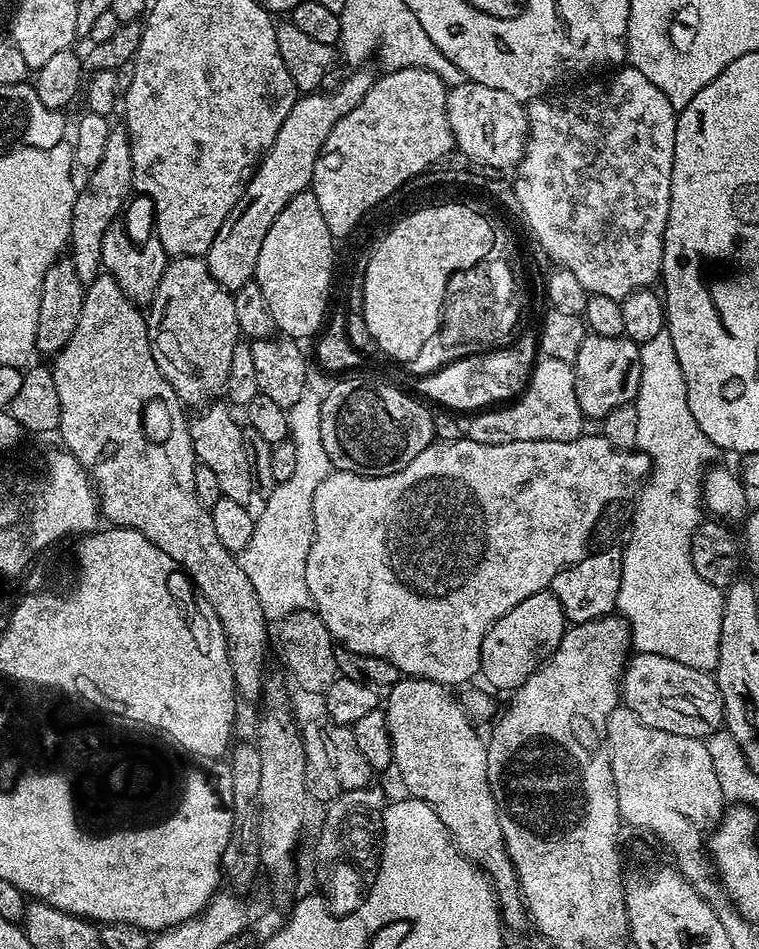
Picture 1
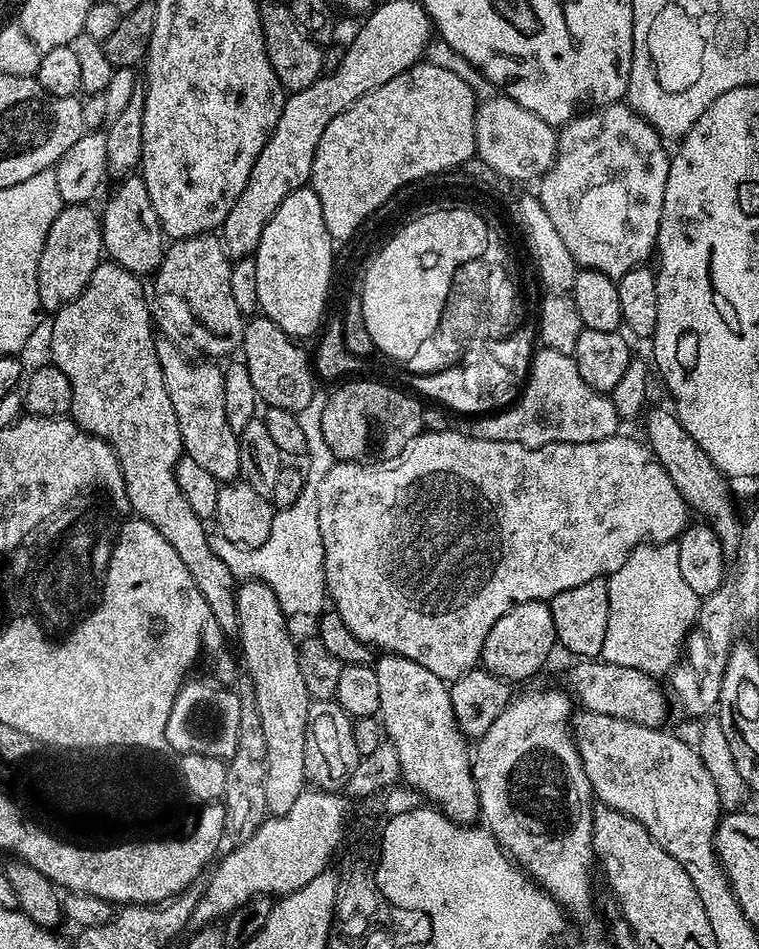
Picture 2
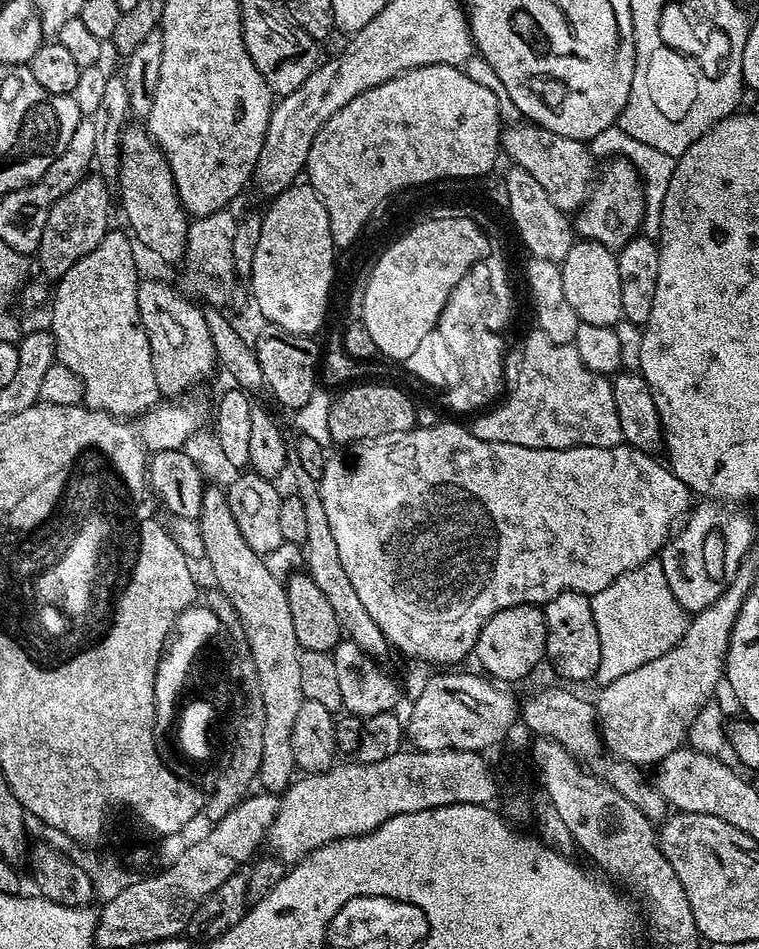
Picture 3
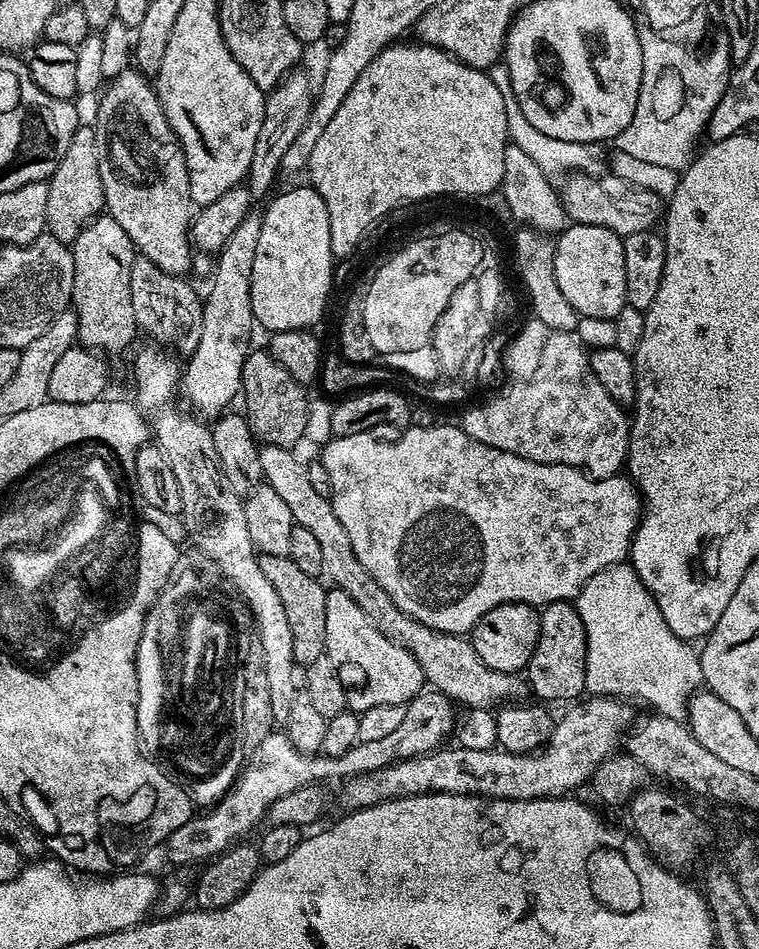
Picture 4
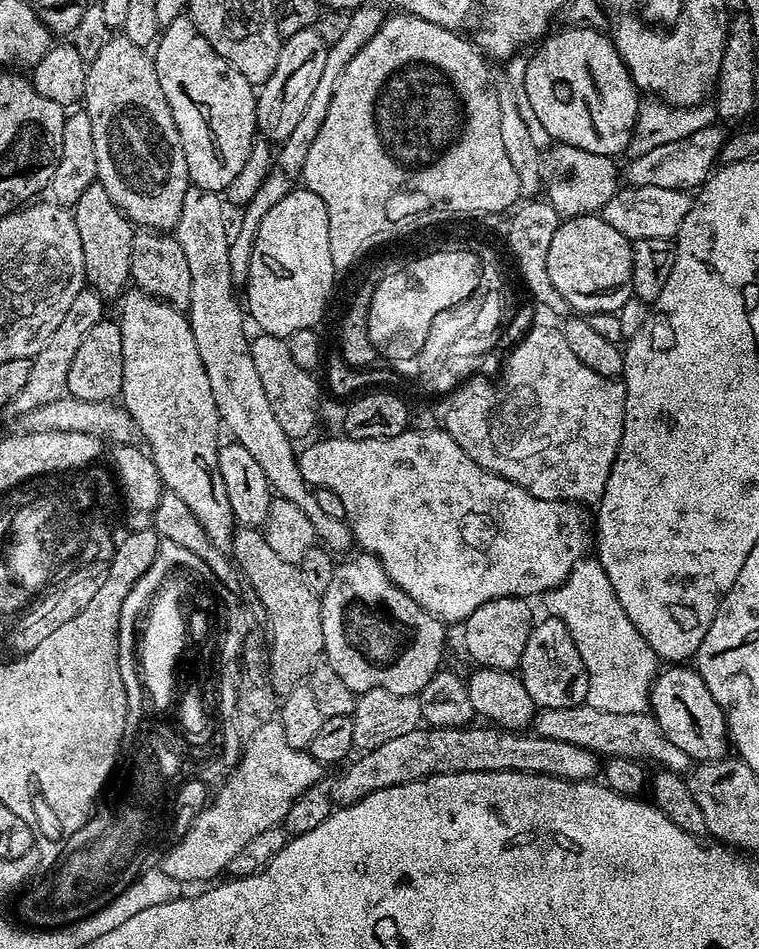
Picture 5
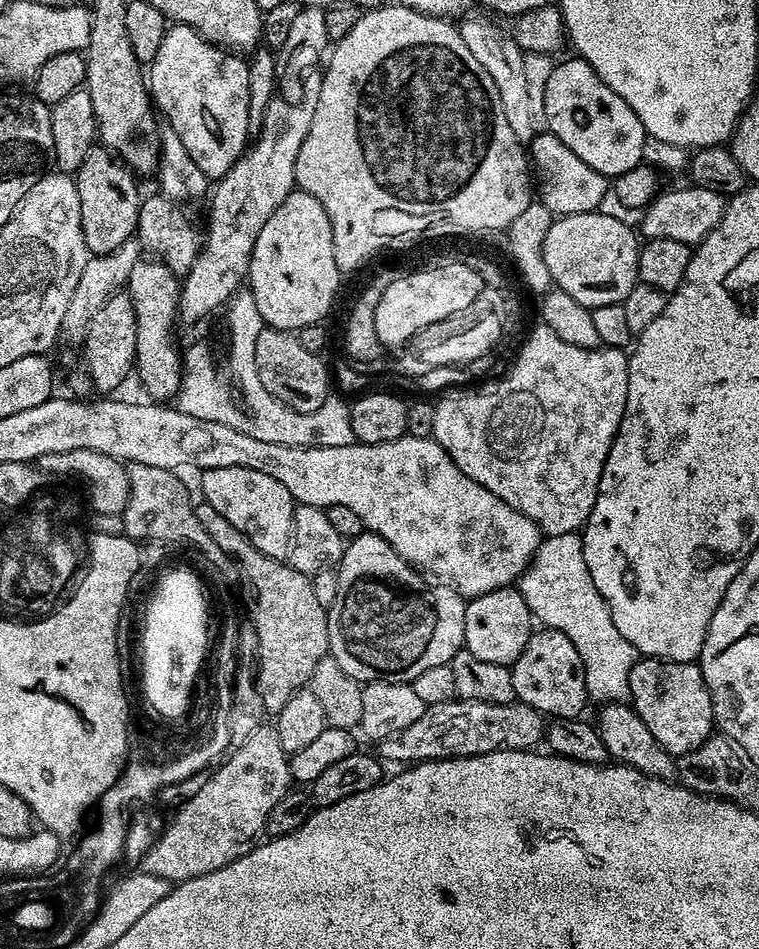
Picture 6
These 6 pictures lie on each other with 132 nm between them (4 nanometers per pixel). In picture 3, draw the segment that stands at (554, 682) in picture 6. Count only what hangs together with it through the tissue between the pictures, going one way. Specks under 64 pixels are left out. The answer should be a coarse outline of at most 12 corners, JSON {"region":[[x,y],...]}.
{"region":[[589,597],[543,605],[546,660],[564,680],[592,680],[602,658]]}

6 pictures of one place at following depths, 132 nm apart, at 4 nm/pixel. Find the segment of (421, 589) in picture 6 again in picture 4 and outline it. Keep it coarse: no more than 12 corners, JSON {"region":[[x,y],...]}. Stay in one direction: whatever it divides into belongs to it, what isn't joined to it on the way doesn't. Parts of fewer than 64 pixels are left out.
{"region":[[342,589],[326,598],[326,646],[348,708],[408,704],[418,658]]}

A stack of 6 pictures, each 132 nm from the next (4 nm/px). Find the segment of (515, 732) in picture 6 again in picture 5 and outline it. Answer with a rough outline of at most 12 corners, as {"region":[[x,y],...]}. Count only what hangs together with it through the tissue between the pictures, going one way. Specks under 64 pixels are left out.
{"region":[[541,708],[534,732],[665,772],[694,764],[647,711]]}

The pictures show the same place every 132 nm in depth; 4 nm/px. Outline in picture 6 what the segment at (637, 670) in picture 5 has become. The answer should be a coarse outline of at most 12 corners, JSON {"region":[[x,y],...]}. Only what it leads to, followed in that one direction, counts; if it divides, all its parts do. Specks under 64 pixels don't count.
{"region":[[583,535],[541,539],[520,577],[543,627],[574,642],[593,701],[627,701],[638,653]]}

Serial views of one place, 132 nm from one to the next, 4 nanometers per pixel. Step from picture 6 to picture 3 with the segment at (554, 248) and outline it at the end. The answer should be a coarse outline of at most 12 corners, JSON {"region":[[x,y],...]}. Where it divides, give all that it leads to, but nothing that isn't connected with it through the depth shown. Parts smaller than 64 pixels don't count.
{"region":[[580,238],[559,261],[581,324],[624,319],[615,251]]}

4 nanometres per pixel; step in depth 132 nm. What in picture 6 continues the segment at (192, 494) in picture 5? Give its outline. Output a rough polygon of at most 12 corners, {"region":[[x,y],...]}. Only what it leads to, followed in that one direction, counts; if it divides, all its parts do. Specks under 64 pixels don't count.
{"region":[[155,258],[126,285],[138,322],[135,375],[156,402],[179,393],[181,277]]}

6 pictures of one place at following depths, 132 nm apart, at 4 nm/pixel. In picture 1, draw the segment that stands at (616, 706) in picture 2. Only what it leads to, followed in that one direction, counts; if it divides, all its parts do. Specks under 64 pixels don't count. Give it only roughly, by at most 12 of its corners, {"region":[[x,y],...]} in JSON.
{"region":[[636,652],[621,701],[646,726],[704,740],[724,724],[715,677]]}

